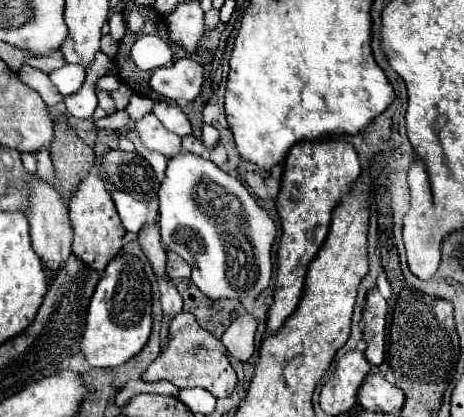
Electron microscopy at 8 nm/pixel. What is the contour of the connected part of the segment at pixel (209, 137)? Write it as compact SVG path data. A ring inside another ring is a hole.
M213 125L203 127L203 143L205 143L207 151L211 151L219 143L219 133L217 133L217 129Z

